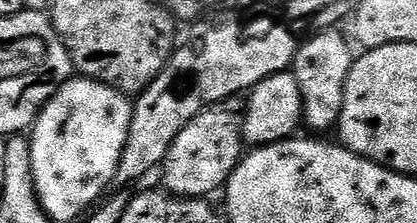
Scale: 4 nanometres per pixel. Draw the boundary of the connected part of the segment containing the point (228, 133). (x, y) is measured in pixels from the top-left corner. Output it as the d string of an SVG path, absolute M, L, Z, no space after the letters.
M231 105L205 107L185 125L185 129L181 129L181 133L177 133L161 168L162 186L170 194L180 199L202 199L211 197L218 187L219 190L226 188L227 179L245 154L244 116L227 106Z

